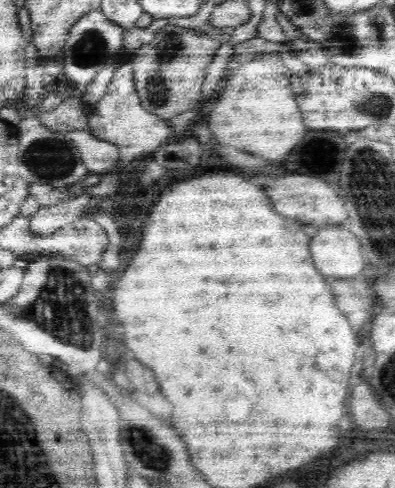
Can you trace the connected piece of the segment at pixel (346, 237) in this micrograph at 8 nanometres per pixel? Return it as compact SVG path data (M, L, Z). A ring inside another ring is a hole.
M328 225L310 238L310 254L324 276L350 279L364 270L358 238L342 228Z

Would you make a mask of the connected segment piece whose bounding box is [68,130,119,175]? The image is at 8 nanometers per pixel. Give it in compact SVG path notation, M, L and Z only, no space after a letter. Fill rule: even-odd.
M69 131L68 136L80 151L90 173L106 174L119 162L118 147L111 142L91 136L88 131Z

